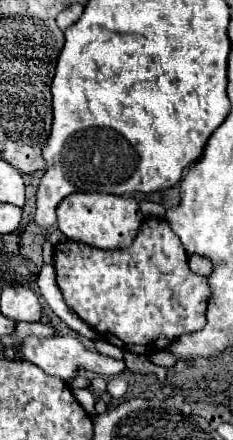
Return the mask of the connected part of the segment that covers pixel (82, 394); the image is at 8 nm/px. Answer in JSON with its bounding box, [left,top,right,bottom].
[75,390,95,416]

